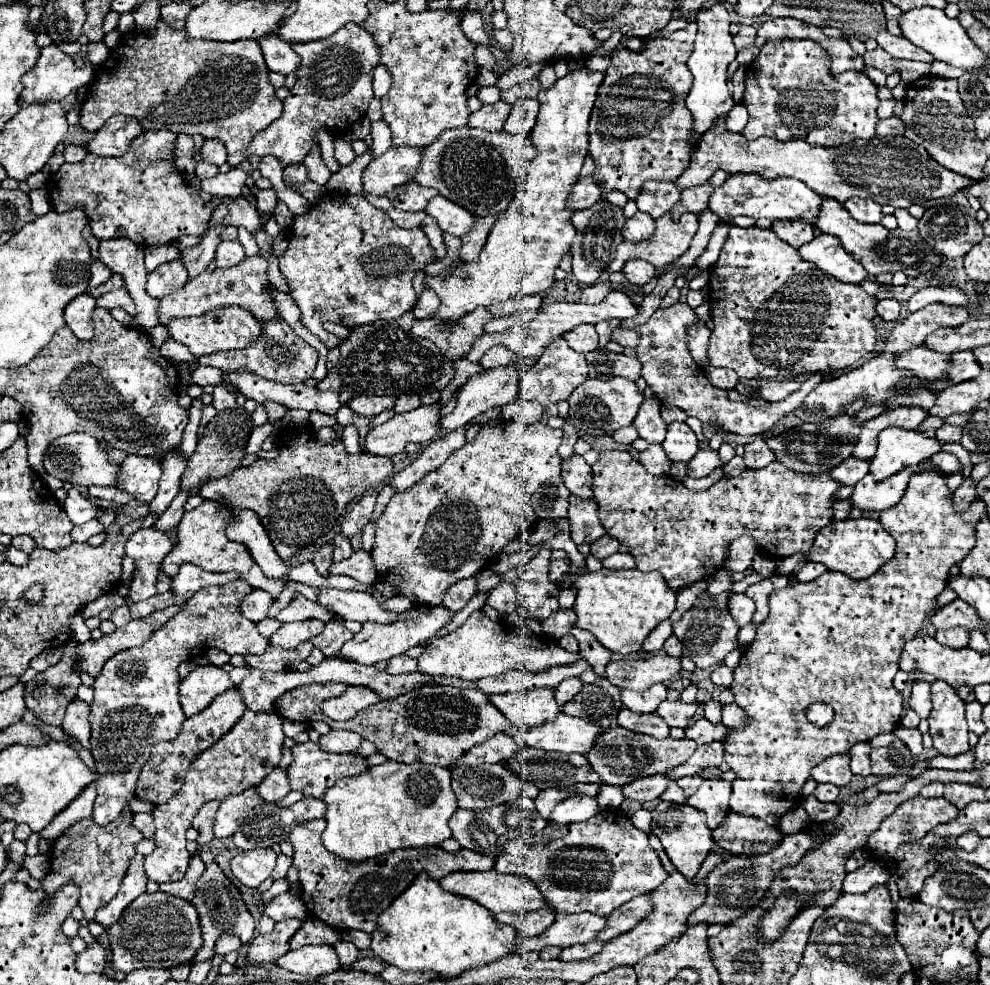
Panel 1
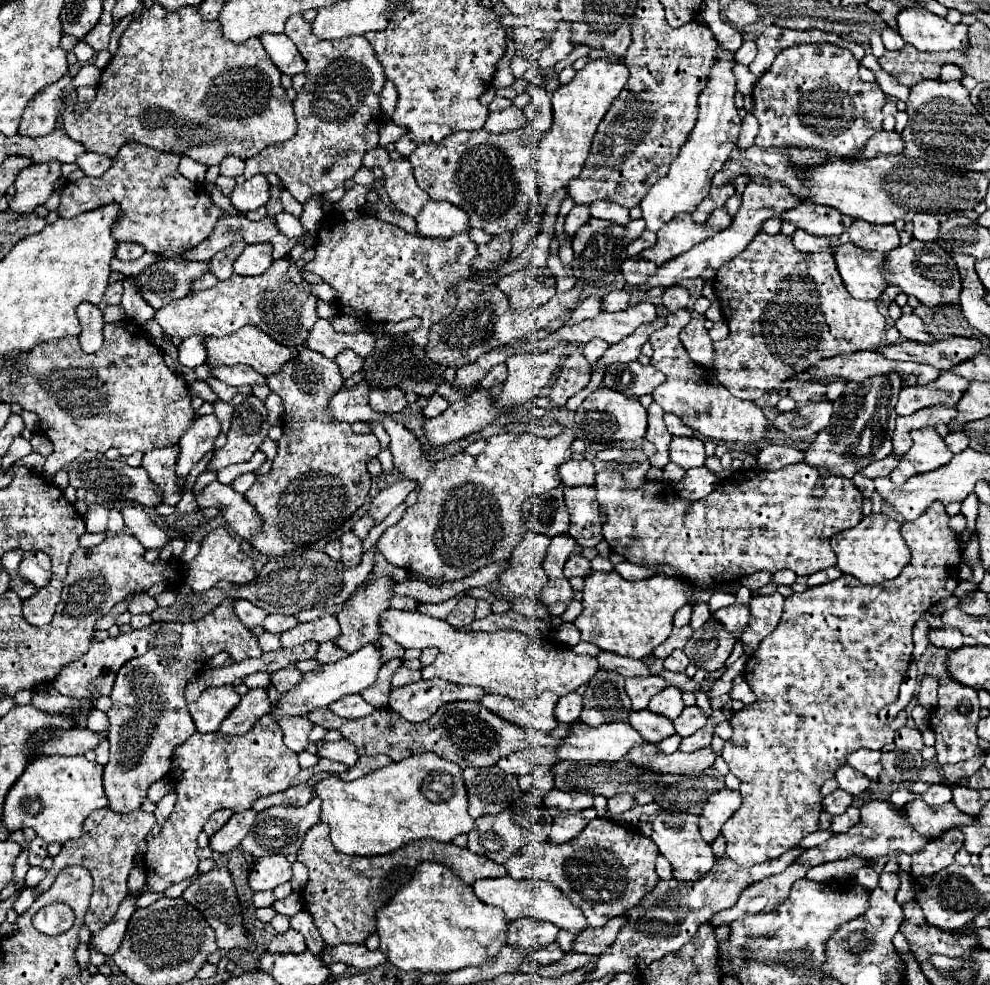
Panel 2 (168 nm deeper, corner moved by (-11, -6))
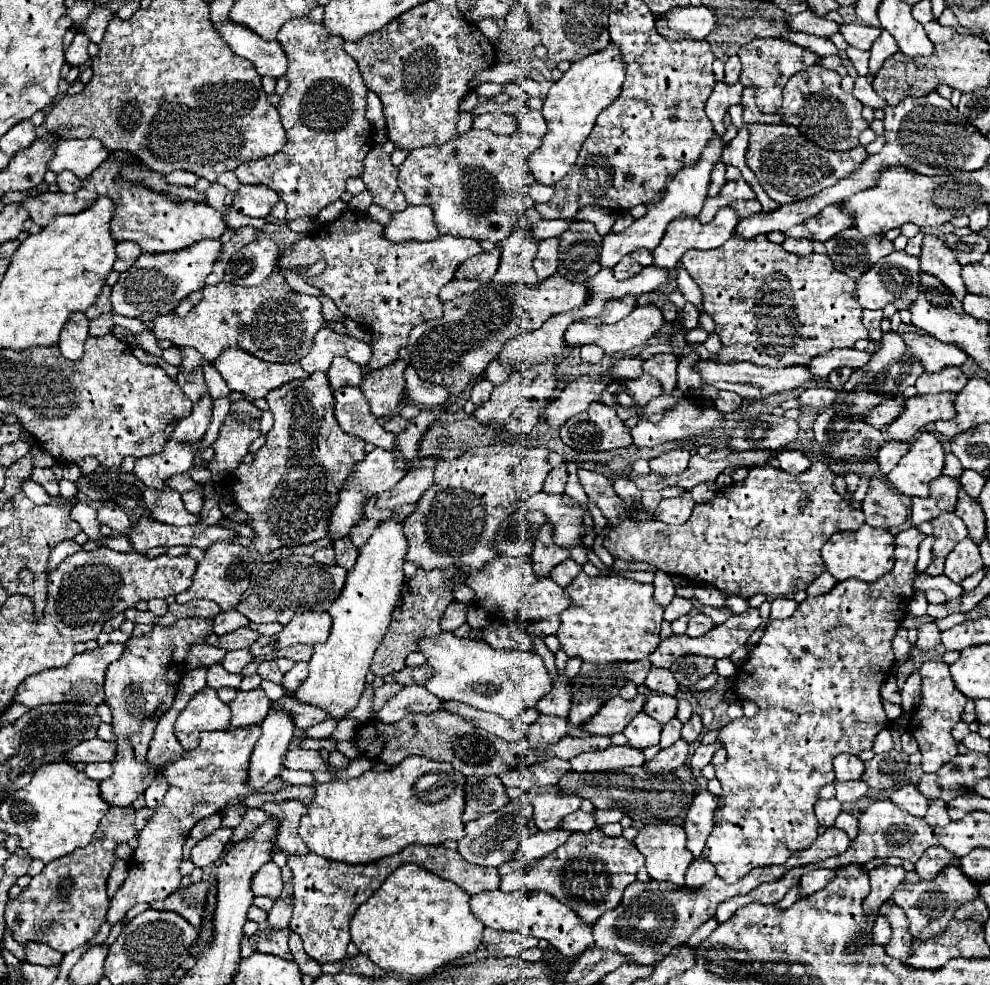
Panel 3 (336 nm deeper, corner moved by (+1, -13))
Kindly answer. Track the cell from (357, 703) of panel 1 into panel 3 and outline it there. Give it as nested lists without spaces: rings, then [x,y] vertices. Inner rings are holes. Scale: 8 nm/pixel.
[[[281,698],[281,700],[275,700],[271,704],[271,710],[283,710],[283,708],[289,710],[289,714],[293,718],[293,726],[299,732],[305,732],[309,726],[325,720],[325,712],[323,710],[317,710],[315,706],[299,704],[299,702],[291,700],[291,698]]]

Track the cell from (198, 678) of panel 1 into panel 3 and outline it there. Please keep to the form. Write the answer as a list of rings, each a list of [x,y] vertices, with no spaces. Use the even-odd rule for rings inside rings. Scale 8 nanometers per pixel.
[[[205,688],[197,692],[187,708],[179,714],[175,722],[175,736],[179,738],[185,750],[193,750],[199,746],[199,734],[211,730],[229,730],[231,710],[217,698],[213,688]]]

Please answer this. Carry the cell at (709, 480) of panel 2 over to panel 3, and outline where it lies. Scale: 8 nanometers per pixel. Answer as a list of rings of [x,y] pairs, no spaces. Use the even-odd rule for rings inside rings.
[[[685,492],[683,496],[677,496],[677,498],[665,498],[657,506],[655,518],[665,524],[681,524],[681,522],[689,520],[693,506],[695,506],[695,502],[691,498],[691,492]]]

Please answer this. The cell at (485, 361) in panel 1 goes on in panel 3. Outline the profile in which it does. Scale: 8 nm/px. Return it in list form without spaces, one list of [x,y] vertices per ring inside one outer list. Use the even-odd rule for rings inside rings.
[[[485,378],[477,380],[475,386],[471,388],[471,402],[473,402],[475,406],[485,404],[485,402],[489,400],[489,396],[491,396],[491,390],[493,390],[493,384],[491,384],[489,380],[485,380]]]

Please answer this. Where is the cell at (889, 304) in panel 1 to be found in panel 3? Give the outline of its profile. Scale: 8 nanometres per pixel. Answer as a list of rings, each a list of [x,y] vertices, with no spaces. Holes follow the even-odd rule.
[[[903,334],[911,354],[915,354],[927,372],[943,370],[945,366],[961,368],[969,358],[955,342],[939,342],[929,334]]]

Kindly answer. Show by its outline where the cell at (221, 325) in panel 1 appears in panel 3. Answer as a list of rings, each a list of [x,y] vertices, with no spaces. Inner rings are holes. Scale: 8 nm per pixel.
[[[225,350],[225,354],[221,354],[215,364],[217,372],[223,376],[223,380],[227,382],[231,392],[241,392],[247,396],[247,400],[257,400],[257,398],[265,398],[271,390],[281,388],[285,382],[291,382],[295,378],[307,378],[309,374],[301,368],[301,364],[271,364],[271,362],[263,362],[259,358],[253,358],[249,352],[243,350]]]

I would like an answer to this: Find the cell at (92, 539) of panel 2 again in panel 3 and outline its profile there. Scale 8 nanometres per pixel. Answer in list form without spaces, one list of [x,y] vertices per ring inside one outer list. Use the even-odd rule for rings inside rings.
[[[65,540],[65,542],[57,544],[55,550],[49,554],[49,566],[53,566],[53,568],[59,566],[67,556],[71,556],[71,554],[75,554],[79,550],[81,550],[81,546],[75,540]]]

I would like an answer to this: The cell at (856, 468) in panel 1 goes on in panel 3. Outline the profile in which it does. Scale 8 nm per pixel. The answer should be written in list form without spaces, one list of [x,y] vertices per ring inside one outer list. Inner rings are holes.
[[[885,442],[885,446],[881,446],[881,450],[879,450],[879,468],[881,468],[881,472],[889,474],[907,450],[909,450],[909,446],[905,446],[905,442]]]

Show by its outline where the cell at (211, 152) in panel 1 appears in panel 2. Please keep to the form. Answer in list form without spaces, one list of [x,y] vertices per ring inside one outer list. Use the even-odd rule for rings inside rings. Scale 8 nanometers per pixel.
[[[225,157],[223,161],[221,161],[221,175],[227,175],[227,177],[237,177],[237,175],[241,175],[243,173],[243,167],[245,167],[245,163],[243,163],[243,159],[237,159],[237,157]]]

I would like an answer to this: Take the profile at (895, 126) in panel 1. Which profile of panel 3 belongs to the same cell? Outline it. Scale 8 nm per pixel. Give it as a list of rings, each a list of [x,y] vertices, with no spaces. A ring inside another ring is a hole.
[[[785,122],[749,126],[749,146],[745,156],[747,166],[755,172],[757,182],[769,194],[769,198],[779,204],[805,200],[823,188],[837,184],[837,180],[845,178],[845,174],[859,168],[865,158],[867,152],[863,146],[855,146],[847,152],[825,150],[809,140],[803,140],[801,132]]]

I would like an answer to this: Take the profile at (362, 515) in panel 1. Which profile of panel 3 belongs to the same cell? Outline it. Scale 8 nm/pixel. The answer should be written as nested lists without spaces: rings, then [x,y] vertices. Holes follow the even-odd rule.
[[[447,450],[447,452],[441,452],[439,456],[425,458],[423,464],[419,468],[409,470],[397,482],[397,486],[393,486],[393,490],[387,490],[381,496],[377,496],[377,506],[379,508],[397,508],[403,504],[415,504],[433,482],[433,470],[435,470],[437,458],[439,460],[453,460],[457,456],[459,456],[459,450]]]

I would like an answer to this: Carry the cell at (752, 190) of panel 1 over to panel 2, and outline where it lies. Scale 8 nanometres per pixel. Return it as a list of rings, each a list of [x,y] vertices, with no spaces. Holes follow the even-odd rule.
[[[803,203],[801,209],[789,209],[779,217],[781,221],[793,223],[811,235],[825,235],[825,237],[841,235],[853,223],[849,215],[841,215],[833,207],[821,207],[813,203]]]

